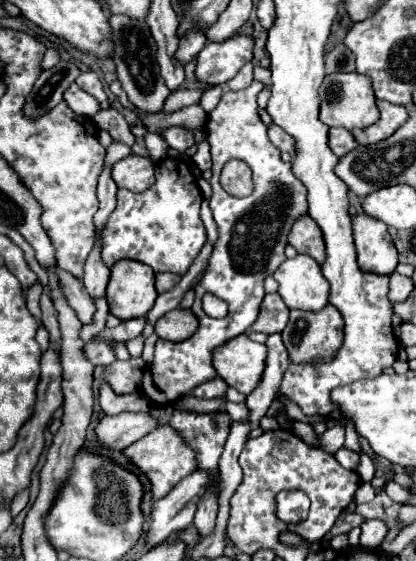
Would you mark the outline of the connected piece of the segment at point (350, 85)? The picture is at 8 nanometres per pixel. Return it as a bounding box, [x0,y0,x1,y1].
[320,73,380,131]

